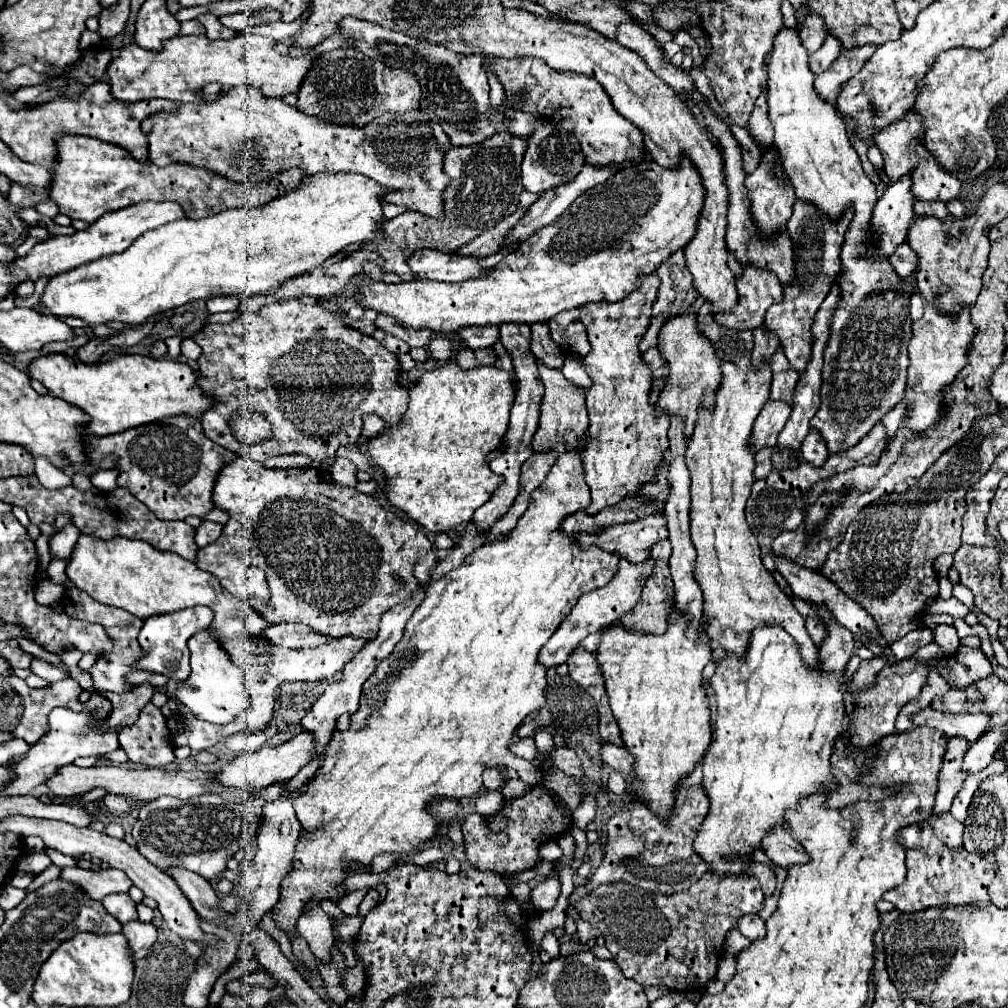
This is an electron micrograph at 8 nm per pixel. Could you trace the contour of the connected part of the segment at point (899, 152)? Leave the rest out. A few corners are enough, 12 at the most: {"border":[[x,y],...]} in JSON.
{"border":[[906,111],[874,135],[890,179],[912,173],[922,201],[958,197],[950,175],[924,147],[924,117]]}

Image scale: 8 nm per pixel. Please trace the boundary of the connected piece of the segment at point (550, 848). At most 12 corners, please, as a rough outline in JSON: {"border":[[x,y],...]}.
{"border":[[546,841],[538,855],[548,861],[559,860],[562,850],[557,842]]}

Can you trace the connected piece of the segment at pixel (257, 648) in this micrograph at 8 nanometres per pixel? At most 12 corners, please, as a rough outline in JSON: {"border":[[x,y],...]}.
{"border":[[80,535],[66,575],[140,619],[194,605],[246,669],[268,623],[194,561]]}

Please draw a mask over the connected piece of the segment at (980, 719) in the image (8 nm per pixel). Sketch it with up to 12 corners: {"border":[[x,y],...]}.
{"border":[[926,707],[914,725],[962,735],[974,743],[986,731],[990,713],[942,713]]}

